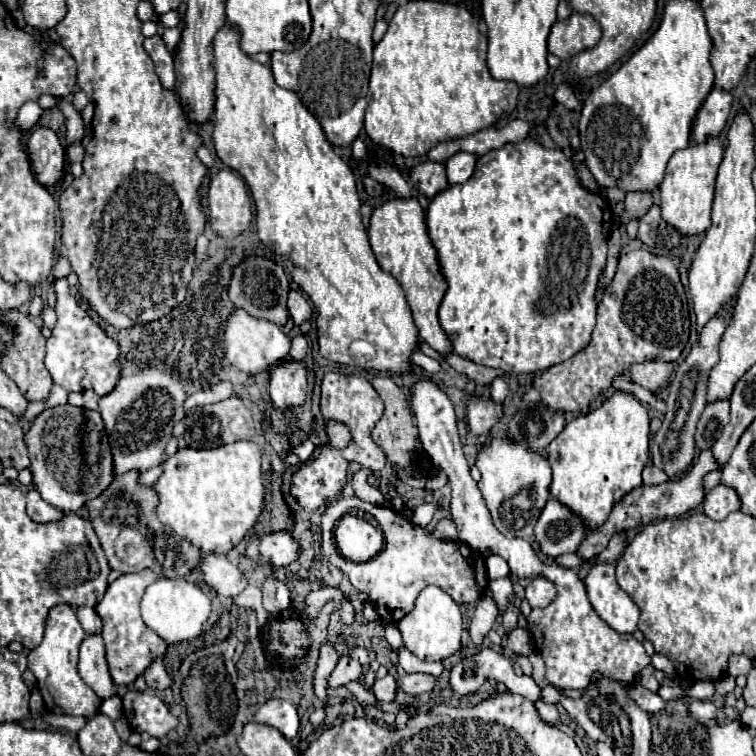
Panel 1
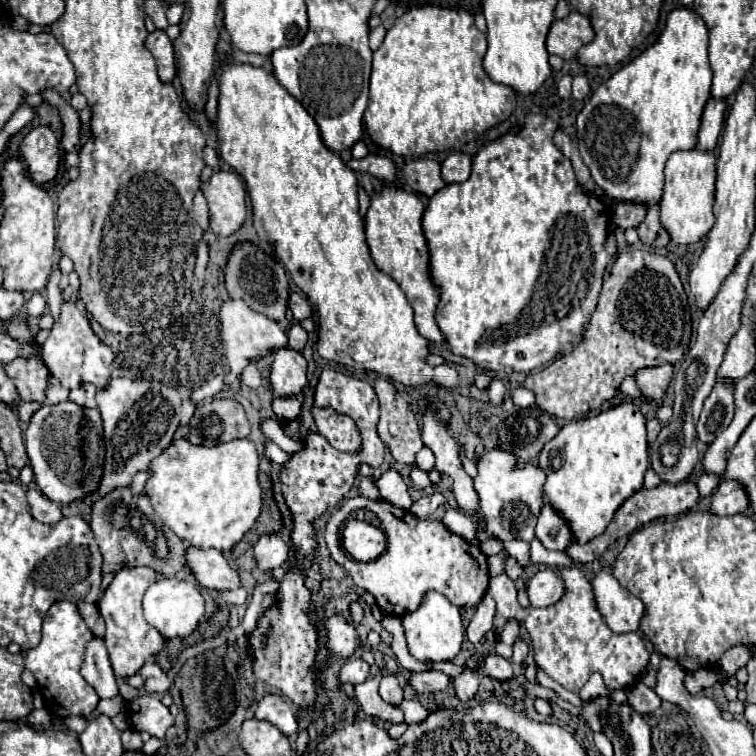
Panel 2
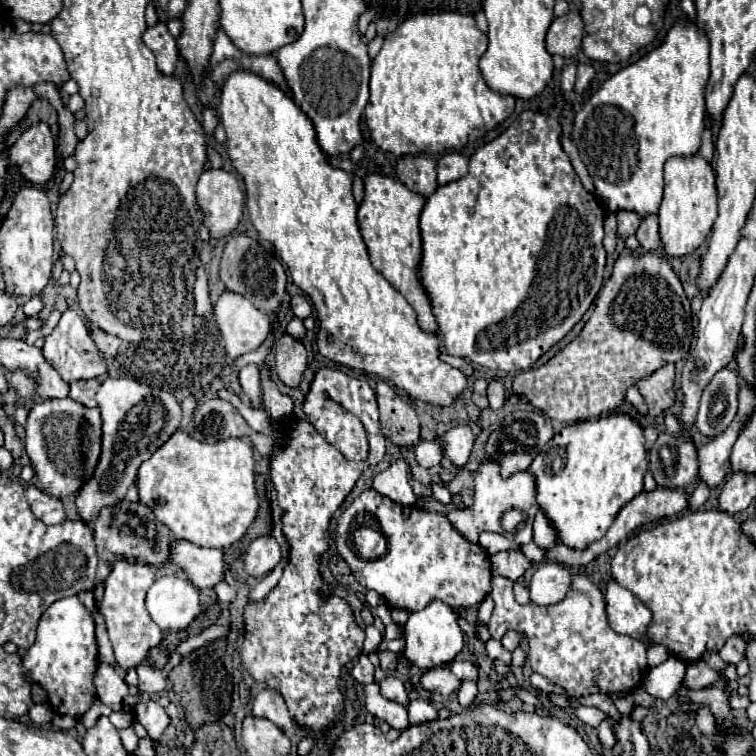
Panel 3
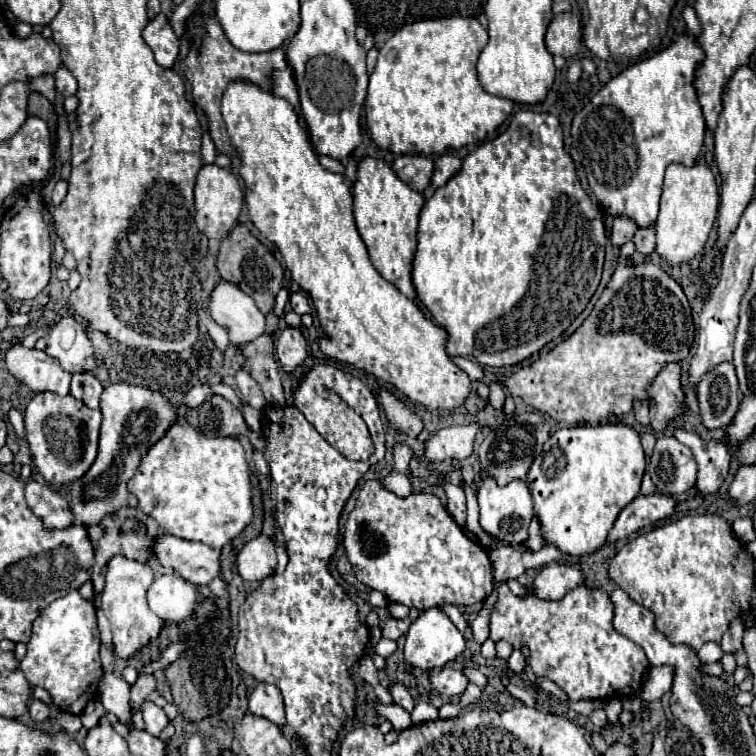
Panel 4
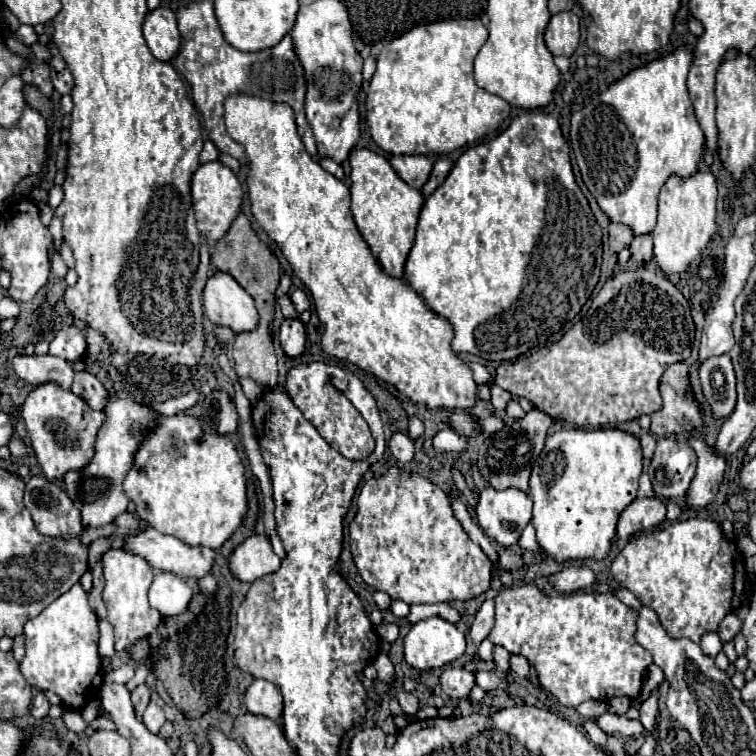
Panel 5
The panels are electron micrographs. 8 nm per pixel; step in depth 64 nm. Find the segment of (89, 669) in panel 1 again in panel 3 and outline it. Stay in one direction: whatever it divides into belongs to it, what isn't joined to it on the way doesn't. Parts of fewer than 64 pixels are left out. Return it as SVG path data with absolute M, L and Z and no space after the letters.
M98 656L98 664L96 664L92 680L94 680L94 686L96 686L98 698L104 704L108 704L112 710L120 710L124 696L128 696L128 686L120 678L120 674L116 672L116 668L110 666L110 664L106 664L102 660L102 656Z

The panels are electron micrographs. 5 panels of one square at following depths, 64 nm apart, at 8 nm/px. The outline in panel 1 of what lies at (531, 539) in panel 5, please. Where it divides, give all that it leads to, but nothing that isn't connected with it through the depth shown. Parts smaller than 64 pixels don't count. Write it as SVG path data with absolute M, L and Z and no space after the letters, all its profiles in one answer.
M556 498L548 500L534 526L534 538L540 544L540 552L548 558L578 552L588 534L590 528L586 522Z

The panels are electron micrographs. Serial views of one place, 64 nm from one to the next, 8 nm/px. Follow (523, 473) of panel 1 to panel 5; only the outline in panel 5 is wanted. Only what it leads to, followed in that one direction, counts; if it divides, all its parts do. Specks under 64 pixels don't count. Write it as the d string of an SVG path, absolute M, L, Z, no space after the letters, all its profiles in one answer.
M486 486L478 496L476 518L480 528L498 544L512 546L532 520L532 500L518 488L494 490Z

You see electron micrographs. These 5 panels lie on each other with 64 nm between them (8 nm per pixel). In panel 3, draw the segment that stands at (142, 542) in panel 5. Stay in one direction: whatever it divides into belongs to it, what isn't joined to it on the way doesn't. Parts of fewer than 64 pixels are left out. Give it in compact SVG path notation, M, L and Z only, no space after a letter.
M176 540L172 562L178 564L198 588L214 588L224 582L224 556L216 548Z

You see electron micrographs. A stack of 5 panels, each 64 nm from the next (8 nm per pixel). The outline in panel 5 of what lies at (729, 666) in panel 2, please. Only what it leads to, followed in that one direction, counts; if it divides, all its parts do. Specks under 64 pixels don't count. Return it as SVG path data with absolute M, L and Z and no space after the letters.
M728 614L722 624L720 624L720 630L718 630L718 636L722 640L722 644L726 642L734 642L734 636L742 630L742 620L736 616L736 614Z

